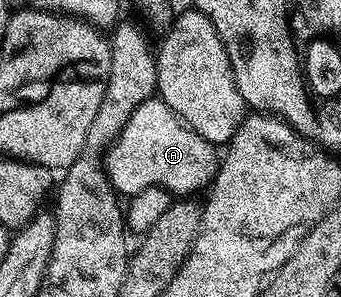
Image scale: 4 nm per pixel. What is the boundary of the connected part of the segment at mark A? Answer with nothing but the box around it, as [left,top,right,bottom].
[102,96,218,195]

